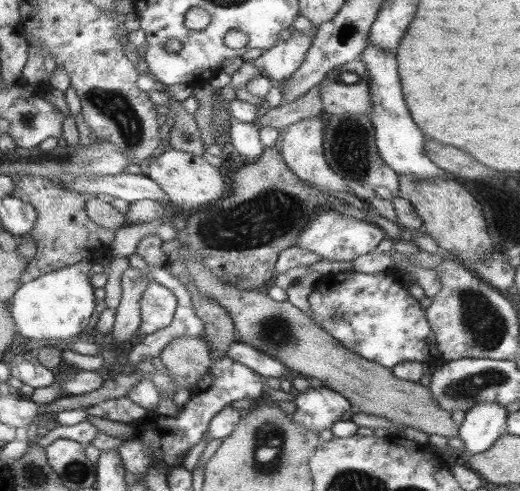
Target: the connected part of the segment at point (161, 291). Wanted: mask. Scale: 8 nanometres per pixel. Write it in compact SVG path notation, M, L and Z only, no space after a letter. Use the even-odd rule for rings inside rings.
M151 280L141 292L139 301L139 327L133 342L170 324L177 305L170 289Z

